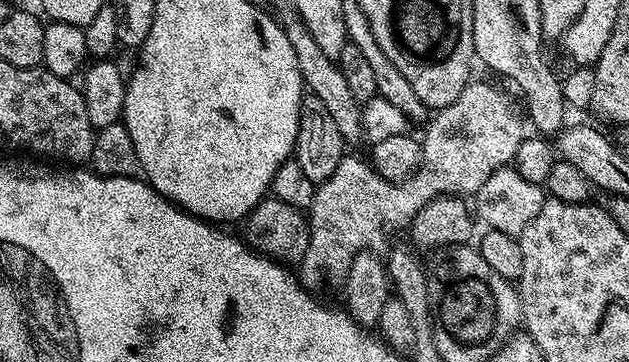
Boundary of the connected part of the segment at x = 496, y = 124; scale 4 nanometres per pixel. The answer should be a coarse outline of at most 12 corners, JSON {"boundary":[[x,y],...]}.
{"boundary":[[470,81],[421,164],[389,182],[345,156],[309,205],[299,278],[344,279],[431,200],[512,163],[513,102]]}

